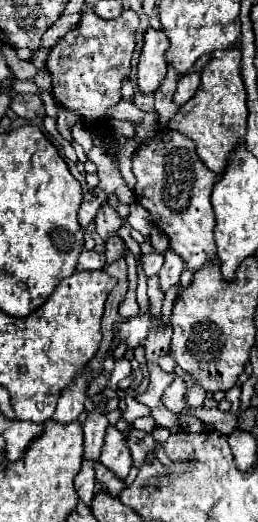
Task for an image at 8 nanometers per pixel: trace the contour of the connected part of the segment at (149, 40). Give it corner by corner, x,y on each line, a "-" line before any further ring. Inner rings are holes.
148,28
144,36
144,48
138,62
138,90
142,94
154,94
166,78
166,50
168,40
162,30

